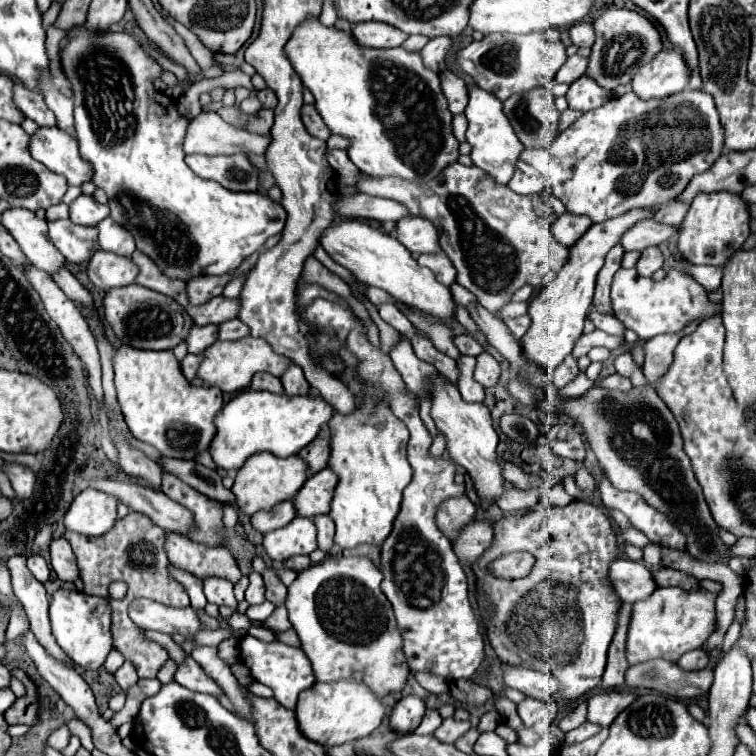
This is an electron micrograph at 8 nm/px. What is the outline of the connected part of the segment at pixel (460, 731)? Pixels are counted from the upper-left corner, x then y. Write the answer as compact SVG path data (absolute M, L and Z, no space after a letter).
M446 719L446 721L440 725L440 729L434 733L434 737L436 737L438 741L444 741L444 743L454 745L468 729L470 729L470 721Z

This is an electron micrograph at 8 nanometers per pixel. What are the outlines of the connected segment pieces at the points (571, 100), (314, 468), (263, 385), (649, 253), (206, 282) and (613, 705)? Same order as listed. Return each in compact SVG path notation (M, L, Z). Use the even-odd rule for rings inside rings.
M580 77L574 85L570 85L568 93L566 93L566 101L568 107L574 111L592 111L598 109L600 105L604 105L606 101L610 101L610 93L604 91L602 87L594 85L590 81L590 77Z
M322 429L322 433L318 433L318 437L306 445L306 449L300 453L300 457L304 461L308 461L310 465L310 475L322 471L324 467L328 467L328 459L330 459L330 429Z
M256 373L254 379L252 379L252 383L250 383L250 389L270 391L270 393L284 393L280 379L274 377L274 375L270 375L270 373Z
M648 247L640 253L640 259L636 263L636 271L642 277L652 277L652 273L660 267L662 267L662 253L658 247Z
M228 273L228 277L196 277L194 281L190 281L186 287L190 305L204 305L212 297L222 295L222 289L230 281L230 277L232 275Z
M602 691L588 701L588 721L610 727L612 721L634 701L630 691Z

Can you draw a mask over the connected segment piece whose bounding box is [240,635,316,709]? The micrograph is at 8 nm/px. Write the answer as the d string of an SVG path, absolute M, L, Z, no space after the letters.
M242 637L240 641L240 659L244 661L244 665L250 669L252 677L256 681L260 681L262 685L270 687L274 691L274 699L284 705L286 709L294 709L296 707L296 701L298 701L298 695L312 687L316 683L316 677L314 677L314 671L312 671L312 665L306 657L306 653L298 647L290 647L282 641L272 641L272 643L266 643L266 641L260 641L256 637Z

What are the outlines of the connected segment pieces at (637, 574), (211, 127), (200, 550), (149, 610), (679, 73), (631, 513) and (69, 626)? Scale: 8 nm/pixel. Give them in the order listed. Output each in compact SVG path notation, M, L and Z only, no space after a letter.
M624 557L614 559L608 577L622 603L640 601L656 589L650 569L640 561L630 561Z
M200 113L190 121L184 137L184 153L202 155L234 155L246 149L254 153L264 153L270 145L270 137L258 137L242 133L228 125L218 113Z
M166 533L164 549L172 565L186 569L200 579L216 575L216 577L228 579L230 583L238 583L242 577L242 571L238 569L236 559L226 547L206 549L206 545L198 545L190 541L186 535Z
M134 599L128 607L130 619L142 627L160 633L196 633L200 629L196 611L192 607L166 607L162 603L154 603L150 599Z
M664 49L654 61L640 65L632 79L632 91L642 99L664 99L688 87L690 71L676 49Z
M600 471L598 475L598 491L600 491L602 503L608 509L620 509L630 519L630 523L638 531L642 531L650 541L664 543L670 549L686 547L684 533L676 525L672 525L664 513L650 507L638 493L616 489L608 481L604 471Z
M60 587L50 593L50 625L56 643L76 665L84 669L98 669L104 665L106 655L112 649L110 605L106 599L86 595L74 587Z

